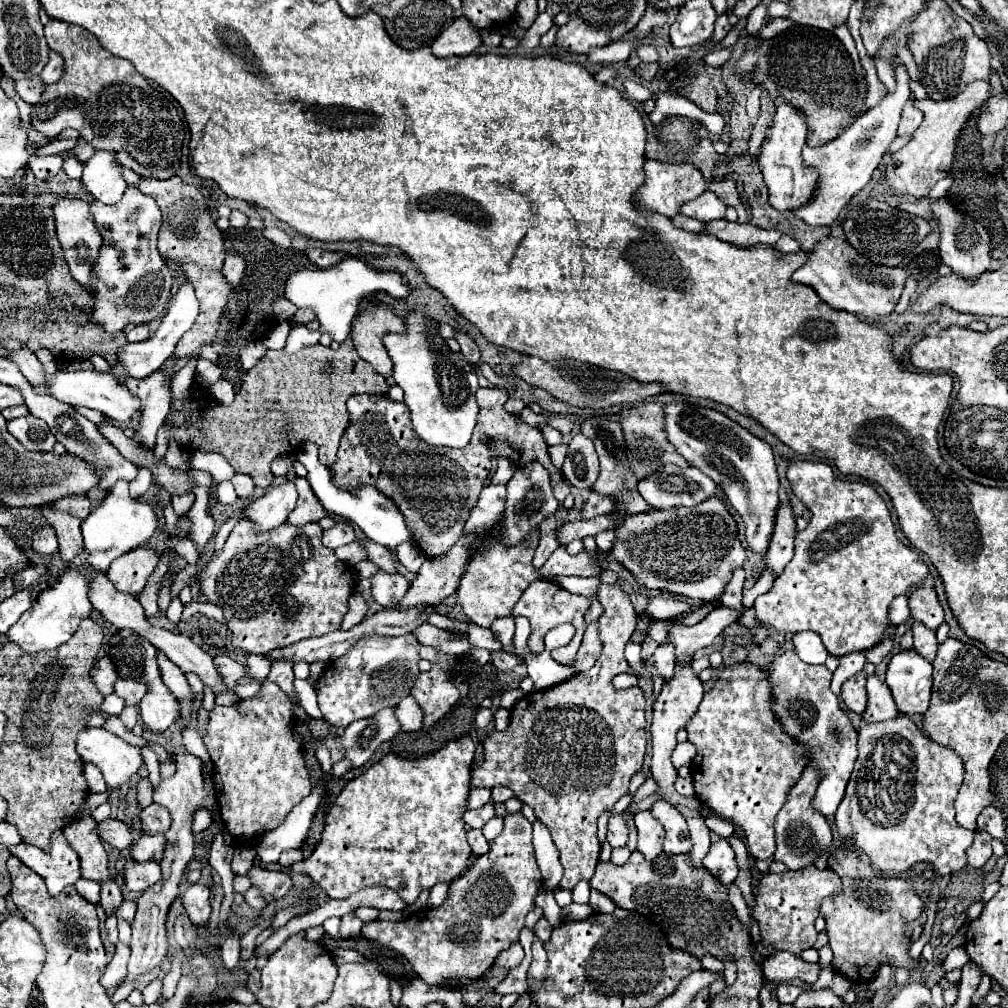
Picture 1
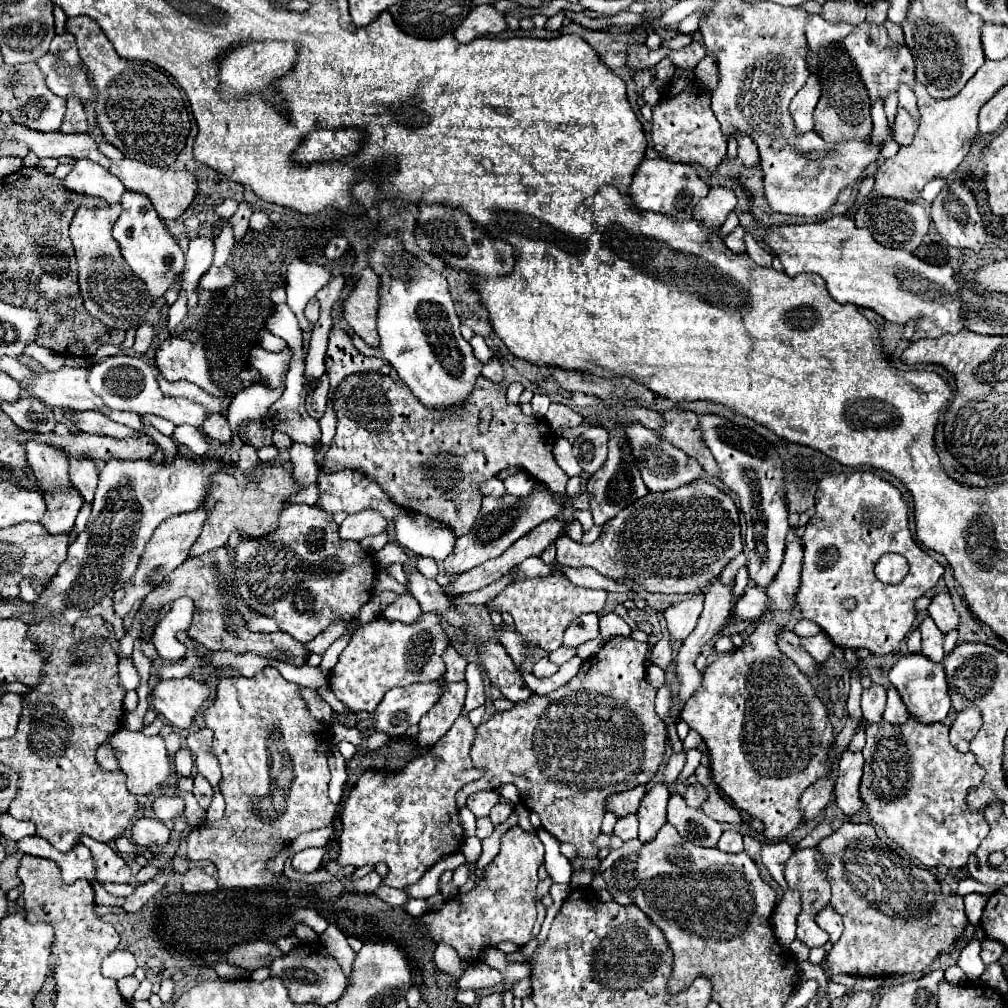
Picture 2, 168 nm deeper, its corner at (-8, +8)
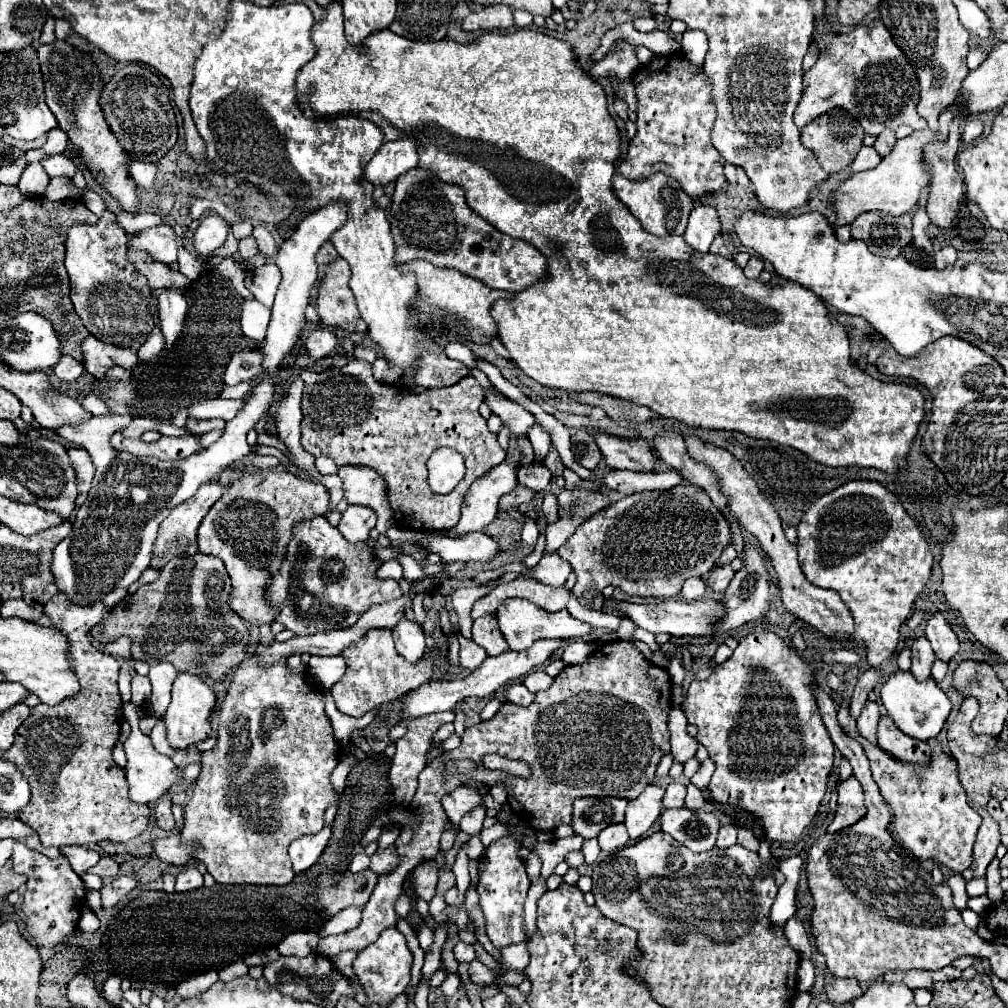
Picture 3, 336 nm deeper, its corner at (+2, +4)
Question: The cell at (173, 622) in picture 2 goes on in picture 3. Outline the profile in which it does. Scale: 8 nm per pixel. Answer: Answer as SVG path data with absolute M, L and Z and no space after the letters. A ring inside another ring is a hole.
M160 662L150 666L150 684L152 684L152 696L148 702L148 714L154 718L162 718L162 714L166 712L166 706L170 704L170 686L176 678L176 668Z

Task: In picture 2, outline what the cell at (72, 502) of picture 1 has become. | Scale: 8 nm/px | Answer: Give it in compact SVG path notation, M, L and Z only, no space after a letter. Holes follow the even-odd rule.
M72 460L70 462L70 480L86 502L94 500L94 492L98 486L98 474L96 474L96 466L92 460Z

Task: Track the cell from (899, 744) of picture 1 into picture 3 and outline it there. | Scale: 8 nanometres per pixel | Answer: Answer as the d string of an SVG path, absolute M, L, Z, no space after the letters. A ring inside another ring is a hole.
M840 708L838 722L844 728L844 732L858 740L870 760L872 778L880 788L882 798L892 808L894 814L894 828L892 834L896 834L902 844L920 860L932 858L938 864L964 872L972 864L972 846L976 840L978 826L982 818L970 808L966 800L966 792L958 780L958 766L956 760L946 756L938 744L936 738L928 740L932 746L932 764L930 766L918 766L918 764L904 764L894 760L890 754L880 750L876 744L870 744L862 740L862 736L856 730L856 720L850 718L848 708Z

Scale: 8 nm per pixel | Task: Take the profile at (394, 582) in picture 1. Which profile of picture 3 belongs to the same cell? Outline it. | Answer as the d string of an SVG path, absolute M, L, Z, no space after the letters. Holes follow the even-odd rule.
M402 618L398 626L392 630L392 634L394 634L396 650L402 658L406 658L408 662L418 662L422 658L426 648L426 638L416 622Z

